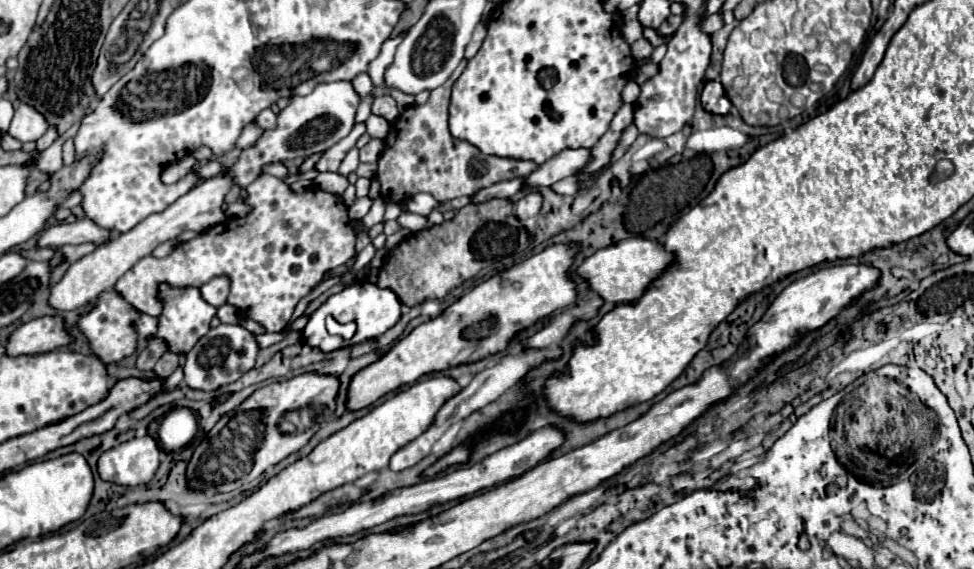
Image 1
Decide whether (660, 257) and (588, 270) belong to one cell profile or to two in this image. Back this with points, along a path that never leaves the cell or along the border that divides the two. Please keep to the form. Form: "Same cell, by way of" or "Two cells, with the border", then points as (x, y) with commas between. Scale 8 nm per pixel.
Same cell, by way of (613, 259), (592, 271)

